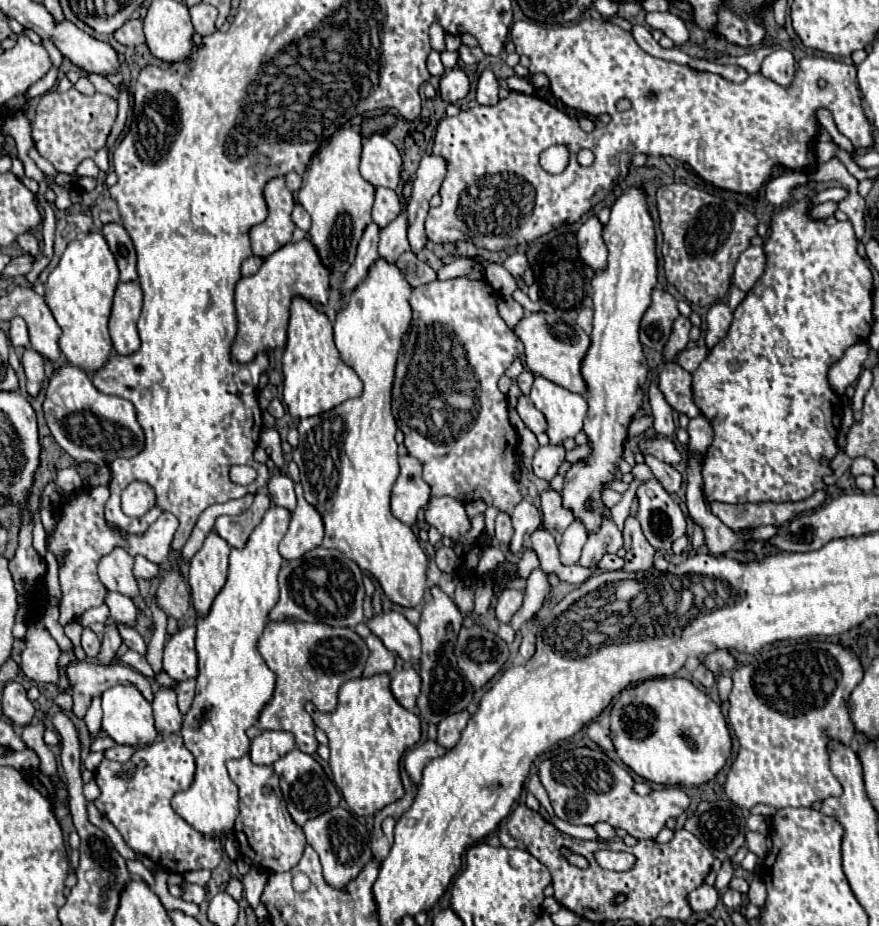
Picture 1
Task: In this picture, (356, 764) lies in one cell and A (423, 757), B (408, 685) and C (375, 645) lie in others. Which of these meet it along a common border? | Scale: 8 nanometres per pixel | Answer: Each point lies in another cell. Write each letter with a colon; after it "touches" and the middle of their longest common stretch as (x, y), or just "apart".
A: touches (412, 748)
B: touches (395, 697)
C: touches (376, 674)

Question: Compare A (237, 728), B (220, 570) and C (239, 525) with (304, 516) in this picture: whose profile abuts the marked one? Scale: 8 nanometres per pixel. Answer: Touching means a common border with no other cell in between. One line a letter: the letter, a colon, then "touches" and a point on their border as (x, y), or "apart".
A: touches (283, 537)
B: apart
C: apart

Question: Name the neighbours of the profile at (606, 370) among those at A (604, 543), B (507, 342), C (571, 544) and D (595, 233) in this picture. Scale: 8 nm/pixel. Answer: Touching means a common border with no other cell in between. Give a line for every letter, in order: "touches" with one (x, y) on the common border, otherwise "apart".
A: touches (600, 526)
B: apart
C: touches (583, 526)
D: touches (607, 250)

